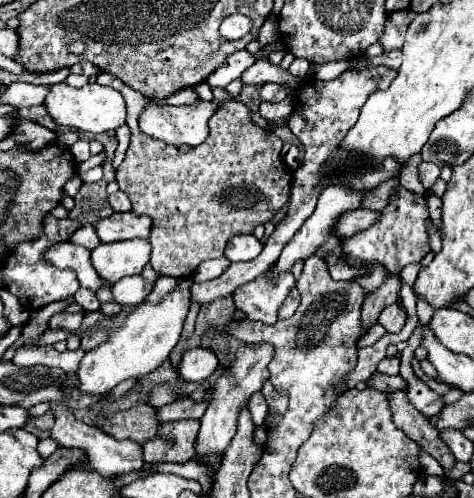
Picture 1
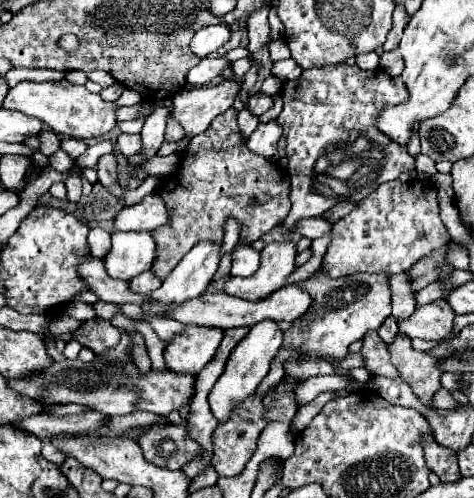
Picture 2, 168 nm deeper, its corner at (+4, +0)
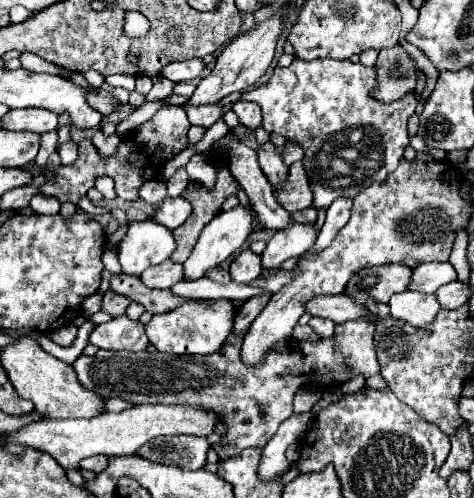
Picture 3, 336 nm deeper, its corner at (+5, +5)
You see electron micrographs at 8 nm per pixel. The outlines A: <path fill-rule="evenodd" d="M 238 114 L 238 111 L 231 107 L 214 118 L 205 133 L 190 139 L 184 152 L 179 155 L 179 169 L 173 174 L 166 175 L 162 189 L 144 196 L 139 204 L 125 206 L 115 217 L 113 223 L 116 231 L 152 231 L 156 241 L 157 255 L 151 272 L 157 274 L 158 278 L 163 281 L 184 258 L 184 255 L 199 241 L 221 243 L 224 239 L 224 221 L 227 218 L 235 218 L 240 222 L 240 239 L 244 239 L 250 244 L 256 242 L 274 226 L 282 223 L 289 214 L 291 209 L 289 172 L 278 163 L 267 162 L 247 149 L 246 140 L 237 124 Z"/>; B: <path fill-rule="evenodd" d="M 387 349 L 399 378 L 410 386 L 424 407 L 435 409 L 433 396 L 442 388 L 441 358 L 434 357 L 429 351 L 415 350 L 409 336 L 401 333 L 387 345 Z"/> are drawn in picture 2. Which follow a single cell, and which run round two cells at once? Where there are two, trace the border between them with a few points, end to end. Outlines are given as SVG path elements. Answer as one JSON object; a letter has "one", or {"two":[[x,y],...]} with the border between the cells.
{"A":{"two":[[159,191],[169,213],[169,221],[152,231]]},"B":"one"}

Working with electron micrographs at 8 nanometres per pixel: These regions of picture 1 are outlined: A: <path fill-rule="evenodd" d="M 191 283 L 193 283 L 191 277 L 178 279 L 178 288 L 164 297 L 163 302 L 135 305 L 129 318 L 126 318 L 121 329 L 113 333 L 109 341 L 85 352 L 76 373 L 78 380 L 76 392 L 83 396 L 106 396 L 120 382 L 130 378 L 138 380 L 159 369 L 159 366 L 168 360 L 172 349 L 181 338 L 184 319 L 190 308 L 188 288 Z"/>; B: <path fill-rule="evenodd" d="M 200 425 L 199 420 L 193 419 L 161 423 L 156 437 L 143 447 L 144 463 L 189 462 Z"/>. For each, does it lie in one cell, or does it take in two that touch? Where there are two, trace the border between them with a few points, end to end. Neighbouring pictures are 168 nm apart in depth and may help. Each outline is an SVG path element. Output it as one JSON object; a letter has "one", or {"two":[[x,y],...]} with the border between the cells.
{"A":"one","B":"one"}

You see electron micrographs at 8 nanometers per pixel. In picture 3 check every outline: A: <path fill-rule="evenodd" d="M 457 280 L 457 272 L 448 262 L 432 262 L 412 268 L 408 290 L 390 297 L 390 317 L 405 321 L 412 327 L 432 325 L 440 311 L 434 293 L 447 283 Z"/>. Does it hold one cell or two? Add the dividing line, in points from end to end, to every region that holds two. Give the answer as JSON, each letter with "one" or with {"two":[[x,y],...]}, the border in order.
{"A":{"two":[[408,290],[421,292],[433,294]]}}

